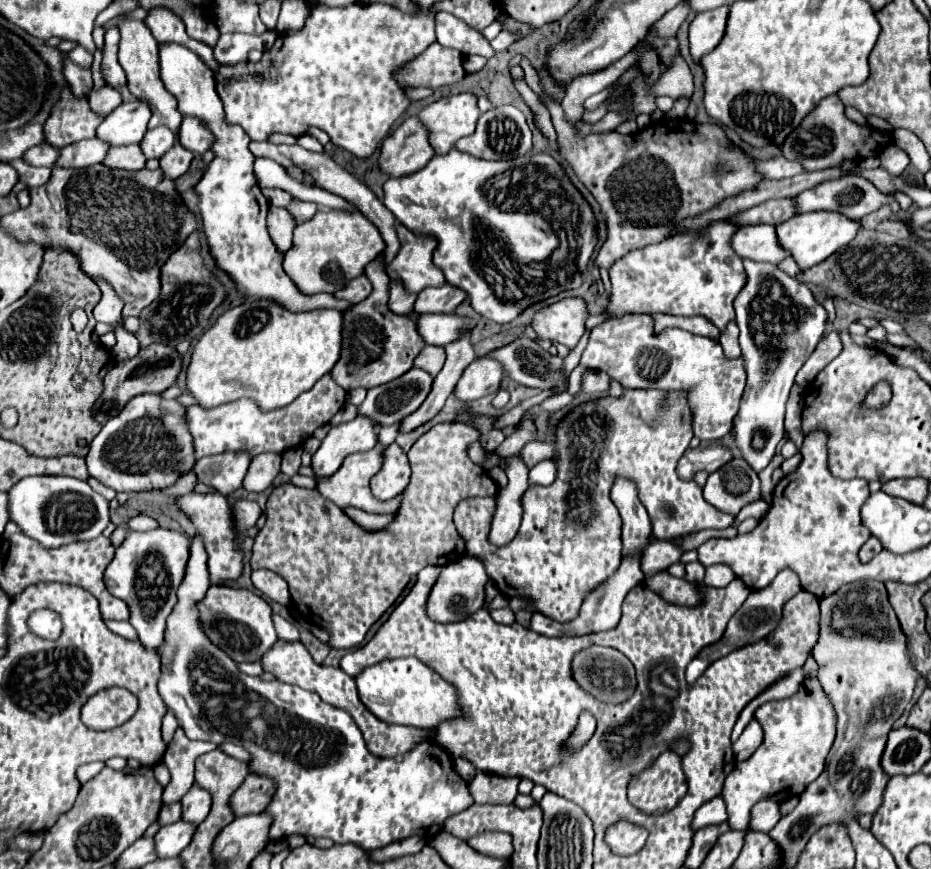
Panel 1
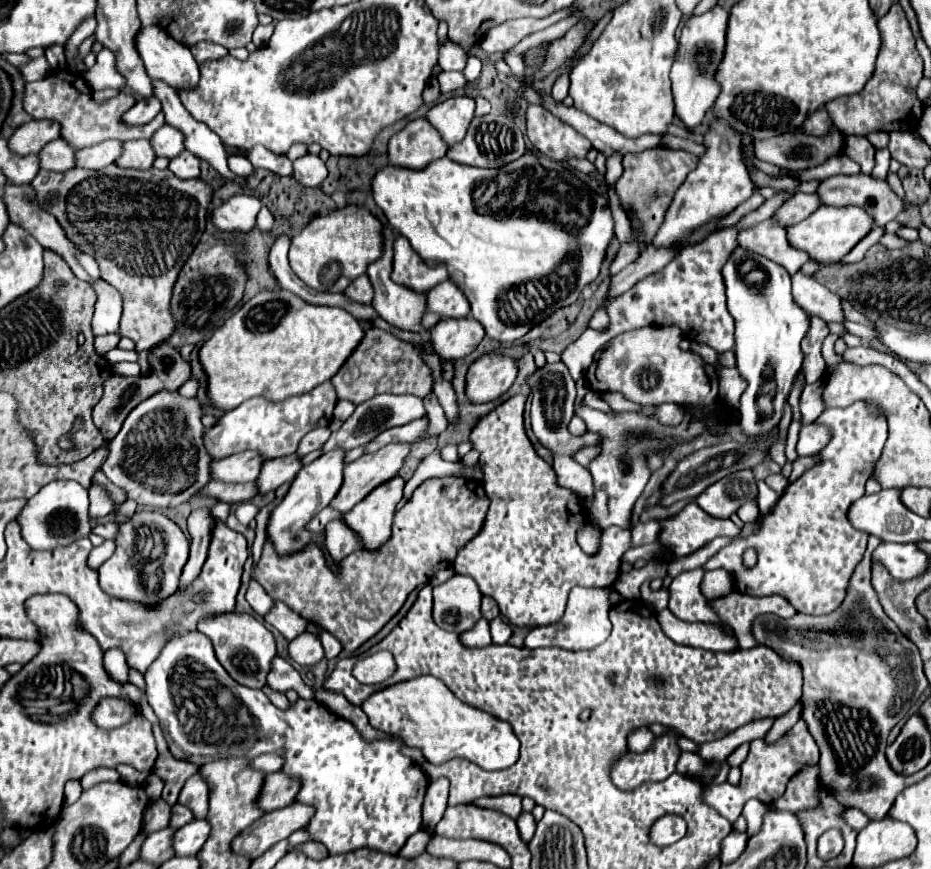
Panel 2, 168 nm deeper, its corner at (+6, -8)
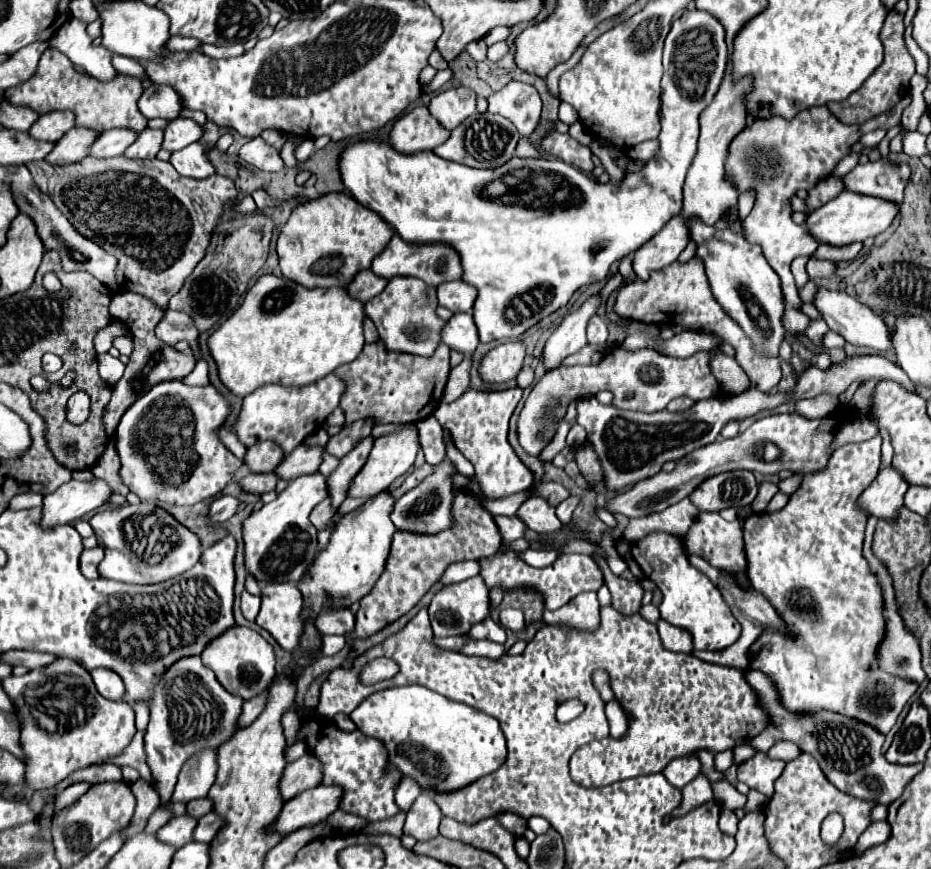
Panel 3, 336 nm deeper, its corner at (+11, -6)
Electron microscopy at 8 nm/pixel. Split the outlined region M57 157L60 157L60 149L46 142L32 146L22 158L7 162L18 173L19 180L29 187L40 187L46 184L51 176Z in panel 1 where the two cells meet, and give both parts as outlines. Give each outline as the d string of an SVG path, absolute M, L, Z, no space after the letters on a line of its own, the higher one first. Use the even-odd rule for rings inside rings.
M46 142L32 146L32 148L22 155L23 160L28 164L50 169L55 167L57 157L60 157L60 149Z
M17 158L11 162L7 162L14 167L18 173L19 180L29 187L40 187L41 184L46 184L51 176L52 169L45 167L37 167L28 164L23 158Z

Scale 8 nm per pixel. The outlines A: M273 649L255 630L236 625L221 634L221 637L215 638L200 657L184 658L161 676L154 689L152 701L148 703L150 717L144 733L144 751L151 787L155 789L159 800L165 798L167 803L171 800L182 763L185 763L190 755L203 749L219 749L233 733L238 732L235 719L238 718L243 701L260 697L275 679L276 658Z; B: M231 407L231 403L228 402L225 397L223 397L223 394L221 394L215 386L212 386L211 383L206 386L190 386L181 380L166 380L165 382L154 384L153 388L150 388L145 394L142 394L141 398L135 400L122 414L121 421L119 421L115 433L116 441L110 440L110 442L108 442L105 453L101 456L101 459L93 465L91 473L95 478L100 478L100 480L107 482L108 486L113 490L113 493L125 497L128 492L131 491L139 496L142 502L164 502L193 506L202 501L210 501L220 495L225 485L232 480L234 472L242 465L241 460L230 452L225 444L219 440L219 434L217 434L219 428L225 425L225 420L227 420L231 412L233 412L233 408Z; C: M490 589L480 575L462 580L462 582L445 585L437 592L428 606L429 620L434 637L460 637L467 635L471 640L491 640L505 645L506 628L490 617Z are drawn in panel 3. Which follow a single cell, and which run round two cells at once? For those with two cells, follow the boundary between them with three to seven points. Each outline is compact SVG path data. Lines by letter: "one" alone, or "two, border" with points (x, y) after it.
A: two, border (200, 657), (201, 662), (213, 672), (214, 677), (230, 693), (238, 696), (242, 701)
B: two, border (114, 441), (113, 444), (119, 459), (118, 475), (130, 490)
C: two, border (490, 617), (478, 621), (466, 634)

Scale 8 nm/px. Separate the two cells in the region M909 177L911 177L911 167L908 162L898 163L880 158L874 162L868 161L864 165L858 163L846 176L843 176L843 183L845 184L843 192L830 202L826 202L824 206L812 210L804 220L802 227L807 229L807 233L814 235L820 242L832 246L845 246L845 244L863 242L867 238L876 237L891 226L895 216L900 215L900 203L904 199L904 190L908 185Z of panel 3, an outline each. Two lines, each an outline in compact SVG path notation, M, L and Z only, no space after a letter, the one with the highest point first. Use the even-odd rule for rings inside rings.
M880 158L864 165L858 163L842 179L847 190L902 203L909 177L911 167L908 162L898 163Z
M843 189L839 196L826 202L817 210L812 210L804 220L802 227L822 243L845 246L852 242L863 242L867 238L873 238L885 232L891 226L895 216L900 215L900 211L900 203Z

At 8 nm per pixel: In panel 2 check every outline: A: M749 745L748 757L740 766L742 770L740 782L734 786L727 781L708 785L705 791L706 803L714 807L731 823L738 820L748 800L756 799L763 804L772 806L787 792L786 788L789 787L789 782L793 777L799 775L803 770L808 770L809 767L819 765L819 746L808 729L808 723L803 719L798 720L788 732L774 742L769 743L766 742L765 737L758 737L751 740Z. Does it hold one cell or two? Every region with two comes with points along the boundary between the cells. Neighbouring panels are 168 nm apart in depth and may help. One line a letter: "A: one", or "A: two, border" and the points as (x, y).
A: one

